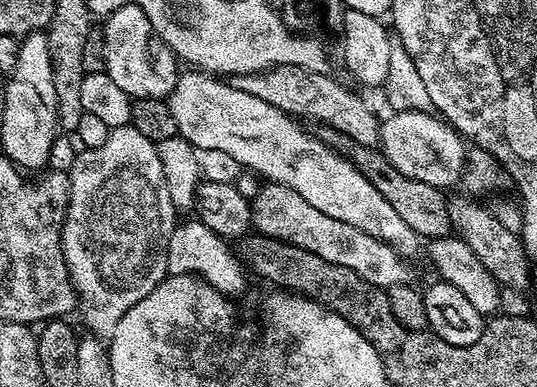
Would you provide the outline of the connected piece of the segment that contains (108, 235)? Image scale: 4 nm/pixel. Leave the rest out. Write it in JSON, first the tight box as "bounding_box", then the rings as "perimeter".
{"bounding_box":[60,126,178,342],"perimeter":[[[131,126],[111,129],[107,135],[97,148],[86,149],[70,167],[68,212],[60,230],[66,270],[78,297],[78,316],[84,319],[85,329],[103,342],[111,341],[122,314],[134,302],[142,302],[169,275],[170,234],[178,223],[178,209],[170,198],[155,143]]]}

